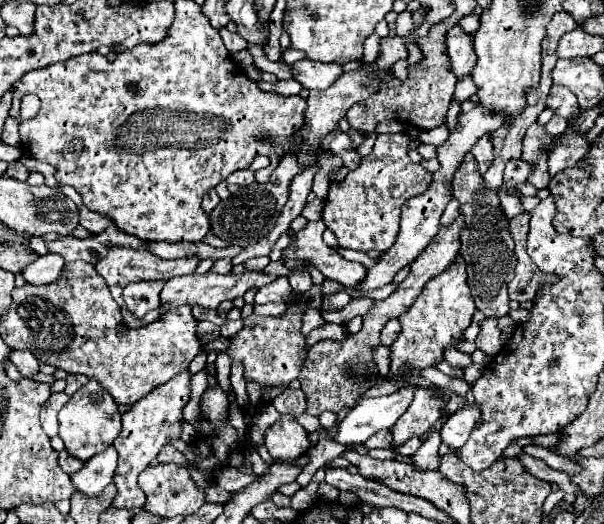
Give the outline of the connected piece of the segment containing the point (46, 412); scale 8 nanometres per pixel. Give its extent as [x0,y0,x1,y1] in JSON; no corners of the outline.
[41,393,69,437]

